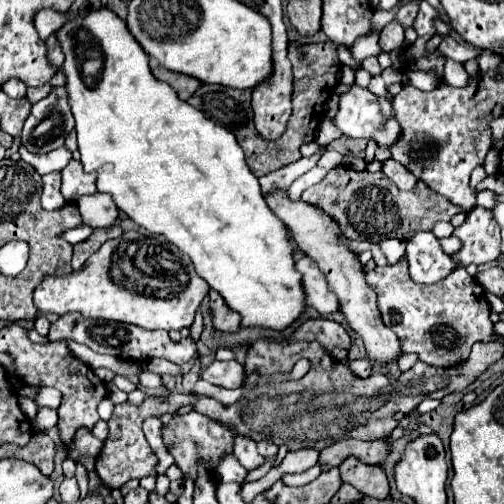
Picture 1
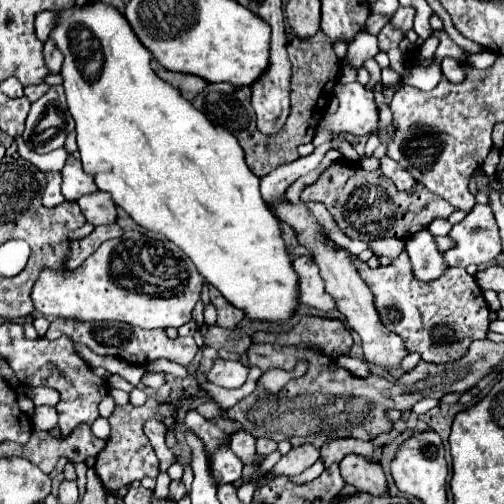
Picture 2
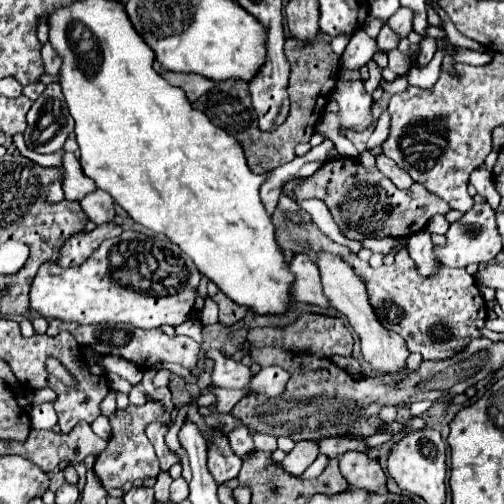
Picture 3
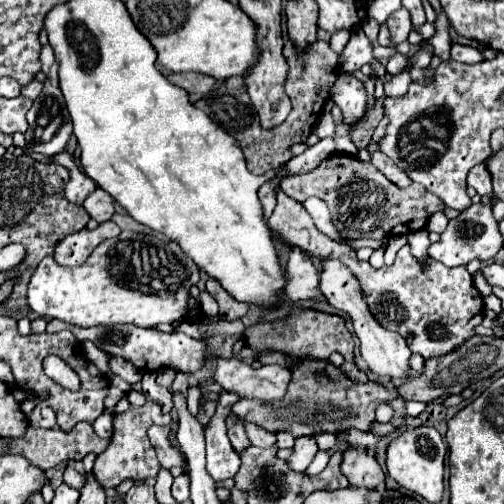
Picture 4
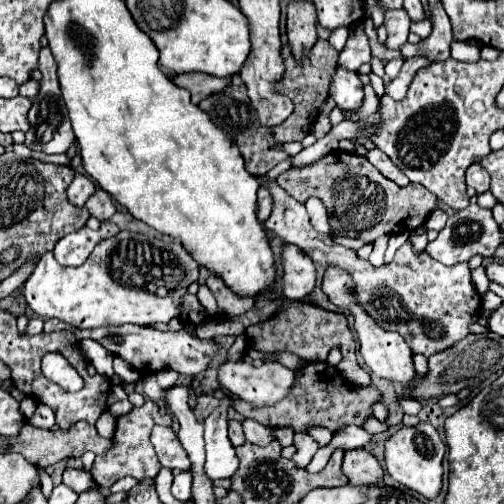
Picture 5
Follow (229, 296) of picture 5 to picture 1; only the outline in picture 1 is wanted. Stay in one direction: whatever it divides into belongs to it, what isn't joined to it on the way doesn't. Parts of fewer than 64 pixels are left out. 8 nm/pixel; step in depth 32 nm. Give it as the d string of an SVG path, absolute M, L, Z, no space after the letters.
M216 290L208 292L210 296L210 308L214 312L214 328L222 330L222 332L236 332L240 328L240 314L236 310L232 310L222 296L218 296Z

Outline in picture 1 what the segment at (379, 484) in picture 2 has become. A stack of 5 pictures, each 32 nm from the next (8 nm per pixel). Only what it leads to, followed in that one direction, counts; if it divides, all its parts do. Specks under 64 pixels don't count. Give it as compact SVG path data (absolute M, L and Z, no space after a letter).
M348 456L340 464L340 476L342 482L352 484L360 494L372 496L372 498L388 498L390 486L386 480L386 474L380 466L370 466L356 456Z

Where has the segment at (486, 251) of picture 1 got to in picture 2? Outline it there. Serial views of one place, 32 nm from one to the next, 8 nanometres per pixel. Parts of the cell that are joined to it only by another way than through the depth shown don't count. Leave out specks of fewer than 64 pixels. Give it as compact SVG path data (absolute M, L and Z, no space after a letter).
M476 204L462 222L452 226L448 236L454 242L450 250L442 252L448 266L482 264L480 258L496 258L502 250L494 212L488 204Z

